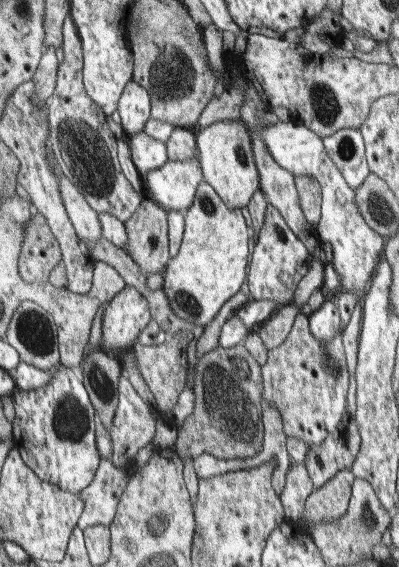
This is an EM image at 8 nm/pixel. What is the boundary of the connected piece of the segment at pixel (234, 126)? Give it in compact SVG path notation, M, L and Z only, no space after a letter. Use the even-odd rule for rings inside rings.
M240 119L215 121L195 136L203 180L216 191L228 209L246 208L259 189L260 179L253 158L251 134L244 122Z

